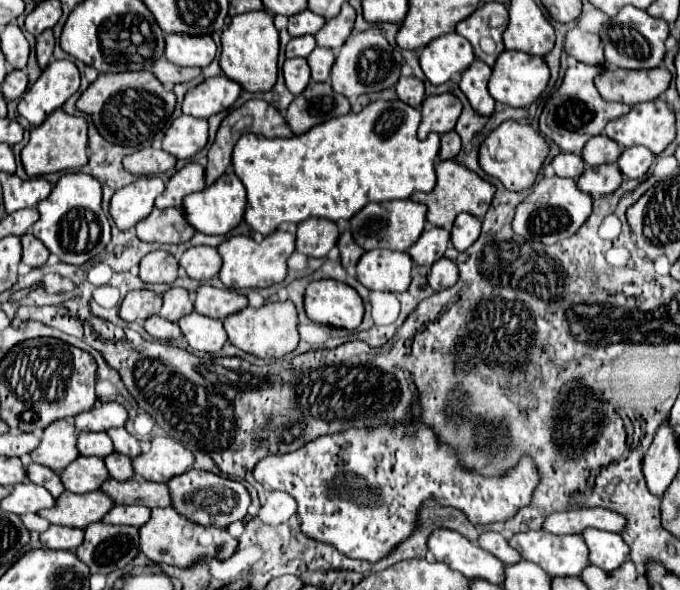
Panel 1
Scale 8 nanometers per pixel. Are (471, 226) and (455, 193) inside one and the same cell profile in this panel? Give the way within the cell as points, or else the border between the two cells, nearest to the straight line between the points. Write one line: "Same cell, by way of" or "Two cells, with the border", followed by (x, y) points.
Two cells, with the border (450, 230), (453, 228), (457, 215), (460, 215), (461, 213), (470, 213), (471, 215), (474, 215), (475, 217), (478, 217), (480, 220), (482, 220)

